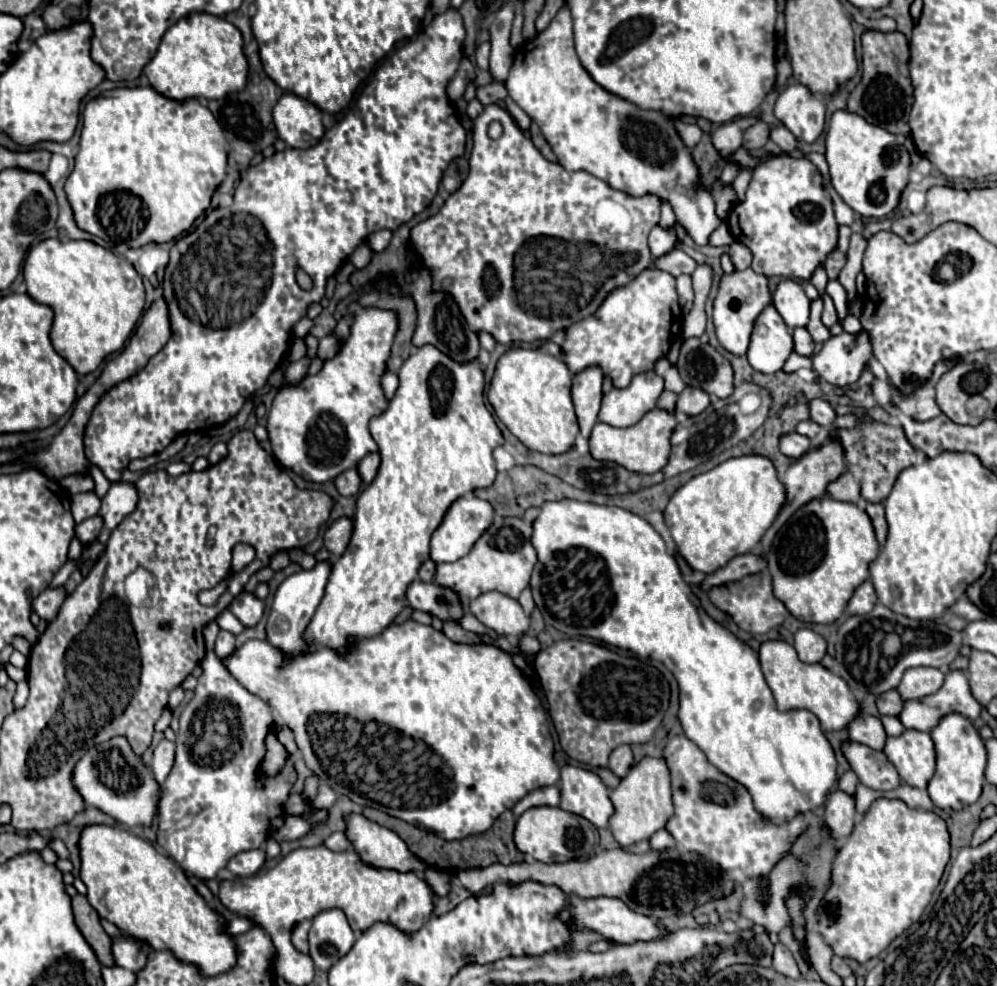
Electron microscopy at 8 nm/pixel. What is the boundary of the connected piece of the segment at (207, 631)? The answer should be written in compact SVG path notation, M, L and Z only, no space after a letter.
M212 621L212 623L208 623L208 625L204 627L204 639L206 639L206 649L208 649L208 651L214 649L214 641L216 641L218 631L220 631L220 627L216 625L216 621Z

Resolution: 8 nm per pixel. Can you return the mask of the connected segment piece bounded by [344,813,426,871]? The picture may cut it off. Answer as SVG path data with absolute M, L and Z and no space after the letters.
M350 813L346 821L346 839L358 857L372 865L396 871L424 871L426 865L408 851L406 843L390 829L366 819L360 813Z

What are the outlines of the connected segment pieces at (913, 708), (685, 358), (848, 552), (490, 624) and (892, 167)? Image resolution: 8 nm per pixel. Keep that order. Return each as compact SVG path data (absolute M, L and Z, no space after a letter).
M950 671L944 685L934 695L906 701L898 719L906 729L932 731L936 723L952 711L968 719L976 719L980 715L980 709L980 703L970 693L966 673Z
M698 337L684 339L676 367L686 385L698 387L720 399L732 395L730 363L712 345L700 343Z
M830 497L814 499L786 521L766 553L774 597L804 623L834 623L854 589L870 577L870 563L878 557L878 551L880 547L864 509Z
M496 591L472 599L470 613L498 635L524 635L530 623L518 601Z
M846 109L834 111L826 131L826 161L830 167L830 181L842 201L860 217L886 217L900 199L908 183L910 157L906 147L894 133L870 125L860 115Z

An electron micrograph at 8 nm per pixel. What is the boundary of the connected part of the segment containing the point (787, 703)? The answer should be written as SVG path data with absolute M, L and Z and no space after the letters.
M782 639L764 641L758 649L758 659L760 659L762 673L766 677L766 683L770 691L774 693L774 699L780 711L808 709L820 719L822 729L828 729L828 731L844 729L860 713L860 705L856 697L852 695L852 691L848 689L846 681L834 675L832 671L824 669L820 663L814 663L814 665L802 663L790 643Z

